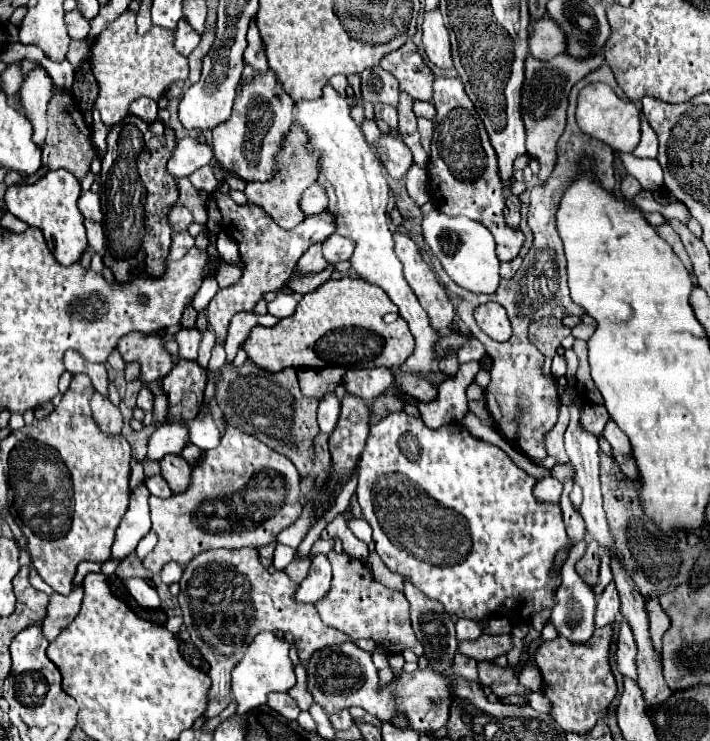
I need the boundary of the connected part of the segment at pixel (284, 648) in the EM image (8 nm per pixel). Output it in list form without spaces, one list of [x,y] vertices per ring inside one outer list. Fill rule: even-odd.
[[[259,633],[251,641],[245,657],[233,669],[231,691],[239,703],[237,713],[247,713],[247,711],[267,703],[269,693],[289,691],[295,685],[295,673],[293,673],[293,661],[289,657],[289,649],[291,649],[291,645],[273,633]]]

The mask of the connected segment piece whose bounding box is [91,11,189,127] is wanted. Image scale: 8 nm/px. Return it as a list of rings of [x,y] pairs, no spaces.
[[[125,11],[123,15],[119,15],[107,27],[107,31],[99,35],[91,49],[91,73],[99,85],[95,109],[99,111],[101,121],[105,125],[111,127],[117,121],[121,121],[135,99],[149,97],[157,101],[173,81],[187,79],[189,75],[187,59],[175,51],[173,41],[175,31],[157,25],[153,25],[145,35],[137,35],[133,11]]]

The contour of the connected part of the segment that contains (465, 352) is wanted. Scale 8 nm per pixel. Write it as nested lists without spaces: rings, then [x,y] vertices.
[[[469,337],[467,345],[463,345],[463,349],[457,353],[457,359],[459,363],[467,363],[467,361],[479,361],[483,355],[485,355],[485,347],[481,345],[481,341]]]

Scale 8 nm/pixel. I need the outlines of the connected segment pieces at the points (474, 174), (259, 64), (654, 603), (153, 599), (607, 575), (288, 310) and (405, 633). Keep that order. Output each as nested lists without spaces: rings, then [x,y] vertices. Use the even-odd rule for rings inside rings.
[[[435,79],[433,105],[437,109],[437,117],[431,159],[427,163],[429,193],[431,199],[435,199],[431,203],[451,217],[465,215],[487,225],[495,237],[499,261],[513,261],[523,247],[525,235],[521,229],[511,229],[505,223],[505,187],[499,177],[495,149],[489,143],[481,117],[475,113],[475,107],[463,91],[463,83],[459,79]]]
[[[255,21],[251,23],[251,29],[247,33],[247,49],[245,49],[245,63],[249,67],[253,67],[257,73],[265,73],[267,71],[267,59],[265,59],[265,53],[263,53],[263,41],[261,41],[261,35],[257,31],[257,25]]]
[[[657,599],[647,601],[647,615],[649,615],[649,633],[651,633],[651,643],[657,653],[661,653],[661,637],[663,633],[671,627],[669,615],[661,609]]]
[[[129,579],[127,581],[127,589],[131,593],[131,597],[137,601],[139,607],[149,609],[149,611],[159,611],[161,607],[161,599],[157,595],[157,591],[143,579]]]
[[[605,555],[603,559],[601,559],[601,573],[599,573],[599,583],[595,585],[595,593],[597,595],[601,595],[603,593],[603,589],[609,585],[613,581],[613,573],[611,573],[611,567],[609,567],[609,557]]]
[[[277,293],[277,297],[271,303],[267,303],[269,313],[279,317],[279,319],[289,317],[295,311],[295,305],[297,305],[297,301],[293,299],[291,293]]]
[[[331,551],[327,557],[333,567],[333,579],[331,579],[331,589],[327,591],[327,595],[315,603],[315,609],[319,611],[321,621],[349,635],[353,641],[373,639],[381,643],[387,653],[401,653],[405,649],[411,649],[417,657],[421,657],[423,645],[417,641],[411,629],[409,603],[405,595],[377,583],[369,567],[363,561],[349,557],[347,553],[339,555]]]

